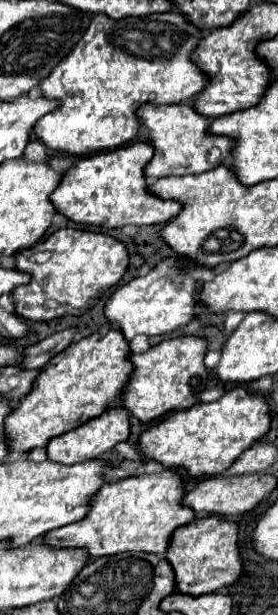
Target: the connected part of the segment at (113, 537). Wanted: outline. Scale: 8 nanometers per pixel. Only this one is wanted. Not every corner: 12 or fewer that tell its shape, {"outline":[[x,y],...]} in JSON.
{"outline":[[174,468],[108,484],[50,546],[164,556],[196,512]]}

